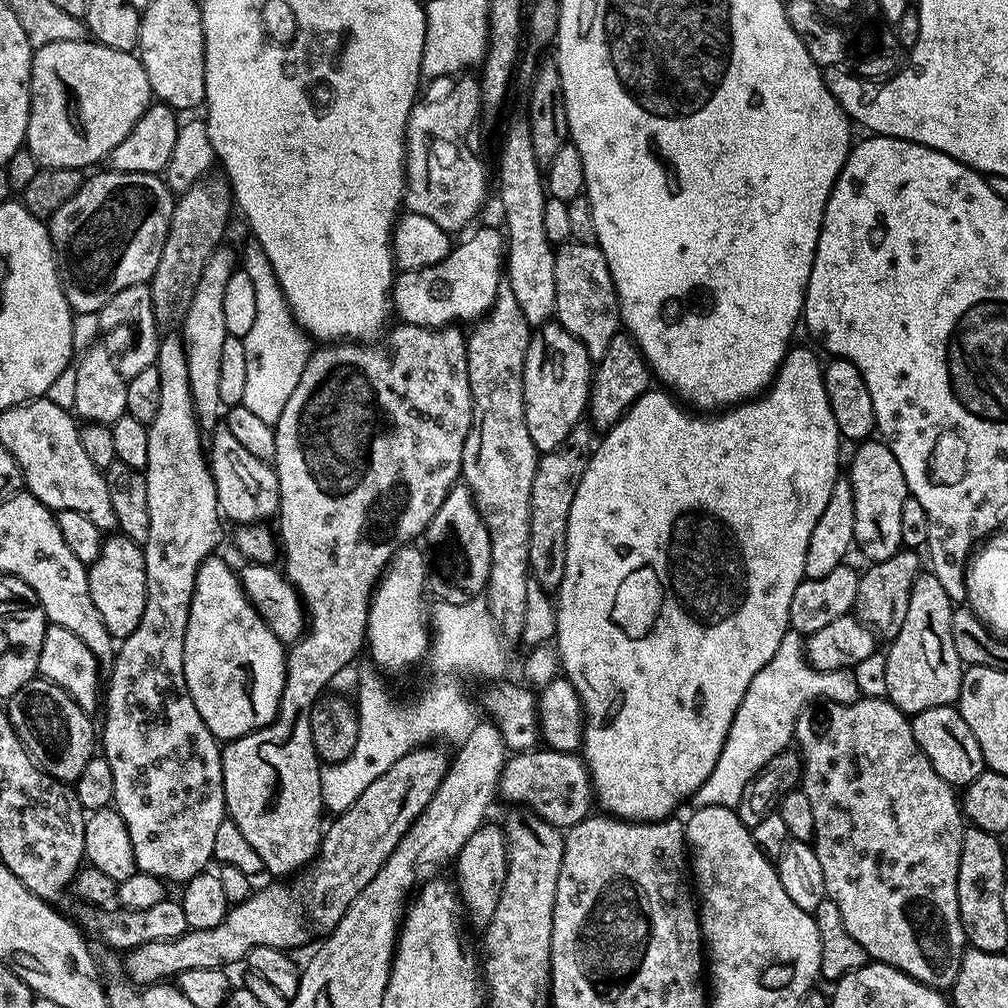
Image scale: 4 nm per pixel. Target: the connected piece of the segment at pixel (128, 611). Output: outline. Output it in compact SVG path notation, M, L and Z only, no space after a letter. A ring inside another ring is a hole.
M109 535L98 558L87 565L87 569L90 598L94 598L94 606L98 606L98 614L102 614L102 622L113 641L119 642L134 634L134 630L138 630L138 622L142 622L142 610L146 610L146 562L143 547L125 536Z

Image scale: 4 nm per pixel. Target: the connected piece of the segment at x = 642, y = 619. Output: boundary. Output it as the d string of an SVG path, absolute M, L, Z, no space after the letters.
M793 347L784 355L784 361L776 370L776 377L772 379L770 387L763 394L721 411L719 414L709 415L712 416L709 420L703 420L700 417L703 415L693 414L687 407L681 406L675 395L669 394L664 390L659 391L649 390L643 392L629 406L628 411L625 412L619 422L613 428L607 429L603 433L604 441L601 444L599 441L595 445L590 462L586 466L586 474L582 474L582 482L578 482L578 490L574 494L574 502L570 506L570 518L566 526L566 574L562 578L562 586L555 597L557 600L556 605L554 605L556 613L554 647L560 653L562 674L572 683L574 690L578 690L578 698L584 707L582 759L587 764L588 774L592 778L595 803L599 807L601 804L604 807L601 809L607 815L615 816L621 820L635 820L637 822L669 819L675 813L672 811L687 796L688 799L695 797L696 791L702 786L702 782L706 782L706 778L710 776L710 770L714 770L714 762L718 760L718 754L722 752L722 746L726 742L726 734L730 730L730 722L734 722L734 714L738 714L738 706L742 706L742 698L746 698L746 690L750 686L754 674L758 674L758 670L762 670L762 666L766 666L766 662L770 662L770 658L774 658L774 650L778 650L778 642L782 642L784 635L790 631L788 626L790 598L794 598L794 590L798 590L798 586L806 578L804 567L806 566L806 550L810 546L810 534L814 530L814 526L818 526L818 518L822 518L822 510L826 510L826 502L830 502L830 494L834 490L836 481L842 472L842 464L840 468L840 444L842 445L842 437L838 430L838 422L834 422L834 410L830 410L830 402L826 398L822 360L819 360L808 348Z

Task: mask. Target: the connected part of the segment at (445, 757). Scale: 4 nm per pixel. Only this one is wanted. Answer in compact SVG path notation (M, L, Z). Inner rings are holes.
M440 746L412 748L410 754L402 754L402 758L398 758L398 762L394 762L394 766L386 770L386 774L374 778L374 782L370 782L370 786L362 790L362 798L358 798L344 812L339 813L329 828L327 825L323 829L316 859L295 878L287 882L268 882L272 884L266 885L265 888L257 887L252 895L247 896L240 904L231 905L226 918L222 918L218 926L210 926L210 930L189 928L173 940L146 942L140 948L131 949L122 960L127 979L137 986L147 986L180 976L186 970L227 969L228 964L236 964L239 960L241 963L248 952L254 950L254 946L293 950L292 948L302 947L311 936L319 937L321 934L332 932L334 926L338 926L338 922L346 914L346 910L350 910L350 902L354 902L354 898L358 898L358 894L366 890L370 878L374 878L374 874L382 870L386 858L390 858L398 842L407 834L410 826L422 814L422 810L426 810L430 798L434 798L442 778L448 773L450 763L449 753L446 754L443 750L445 751Z

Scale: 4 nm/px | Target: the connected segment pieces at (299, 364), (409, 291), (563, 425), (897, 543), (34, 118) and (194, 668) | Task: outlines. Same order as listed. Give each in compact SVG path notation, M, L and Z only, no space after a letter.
M249 239L247 243L244 256L242 252L242 270L250 274L250 282L254 282L256 316L250 331L242 338L246 350L244 405L246 410L262 418L262 422L275 426L278 418L282 418L282 410L286 410L286 402L290 402L290 394L294 394L294 386L298 386L298 378L302 378L302 370L306 370L306 362L314 348L284 297L282 286L270 266L270 258L266 258L258 241Z
M480 228L473 236L468 236L464 241L457 243L442 262L434 266L426 266L422 270L400 272L393 279L390 293L390 304L400 315L399 319L406 324L426 326L427 328L447 328L459 325L459 320L475 322L492 309L494 298L498 294L502 283L502 273L506 268L506 240L503 235L492 236L488 228Z
M549 322L539 325L533 331L532 341L528 344L526 350L526 362L524 363L524 409L526 410L526 430L530 430L530 442L534 442L537 453L543 454L554 450L566 438L566 434L570 434L570 430L574 430L574 426L581 423L582 417L585 415L588 406L588 394L592 390L592 374L594 371L594 362L586 354L586 346L582 346L582 342L578 342L578 338L574 338L574 334L570 334L561 324Z
M869 438L855 445L852 465L847 465L846 476L854 494L854 544L865 556L865 561L877 564L902 548L902 502L908 497L906 478L898 458L879 438Z
M91 38L59 40L35 49L32 54L32 81L28 87L28 93L30 94L30 110L28 111L26 149L36 159L40 168L78 168L88 170L91 164L96 164L99 160L101 162L107 161L108 155L114 150L114 146L118 146L118 142L122 142L122 138L126 138L126 134L130 134L130 130L134 130L138 118L142 118L142 114L154 100L150 78L146 78L146 70L136 52L110 50L110 46L97 44Z
M213 554L202 562L194 582L194 598L190 602L190 618L184 643L184 673L190 698L194 698L198 714L202 714L202 722L206 722L217 741L227 742L256 732L275 720L288 662L285 645L281 644L274 630L270 630L270 626L266 626L266 622L254 610L240 586L239 575L234 568L232 572L231 566L218 557Z

